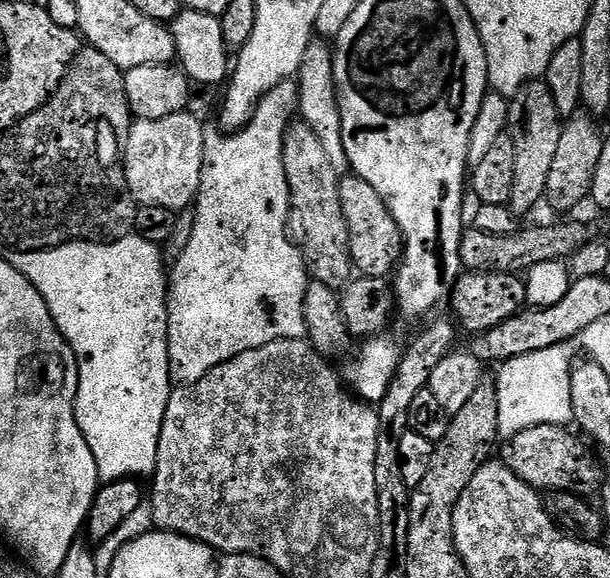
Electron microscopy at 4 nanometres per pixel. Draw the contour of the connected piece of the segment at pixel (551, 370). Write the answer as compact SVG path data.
M569 339L550 347L514 356L499 364L494 382L497 399L498 437L510 440L522 429L534 425L569 426L574 423L571 375L576 349Z

